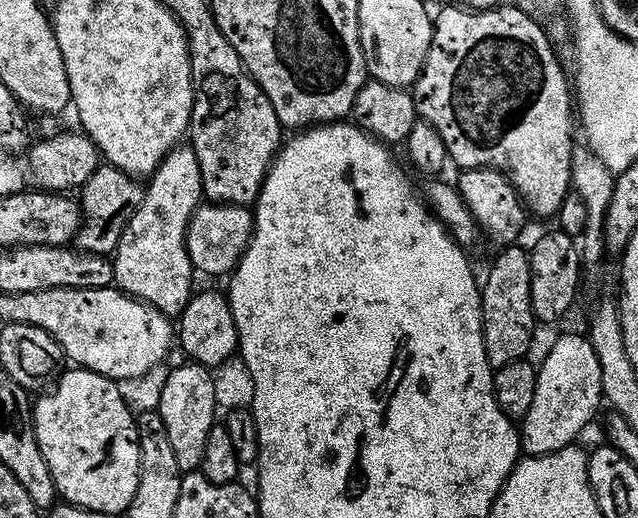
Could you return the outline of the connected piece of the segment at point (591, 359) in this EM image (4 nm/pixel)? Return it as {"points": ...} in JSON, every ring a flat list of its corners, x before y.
{"points":[[587,336,558,338,538,369,534,407,522,422,522,449,532,449,529,457,545,457,550,455,548,449,573,448,604,404,602,367,591,340]]}

